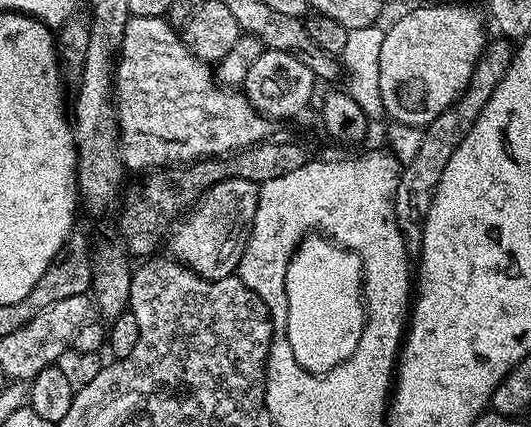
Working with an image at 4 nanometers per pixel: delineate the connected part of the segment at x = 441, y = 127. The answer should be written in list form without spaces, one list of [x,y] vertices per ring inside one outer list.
[[[494,38],[482,49],[482,57],[476,62],[476,70],[472,70],[472,78],[468,86],[459,94],[458,100],[448,110],[440,114],[432,123],[422,129],[420,147],[412,157],[412,162],[402,165],[400,182],[396,186],[394,213],[400,226],[402,236],[406,240],[406,251],[417,254],[422,251],[422,224],[426,220],[428,210],[432,206],[432,198],[436,194],[436,186],[440,182],[440,174],[444,174],[444,166],[448,166],[448,158],[452,158],[456,146],[464,142],[468,130],[480,118],[480,110],[488,106],[488,98],[496,90],[496,86],[504,78],[510,65],[512,48],[505,39]]]

